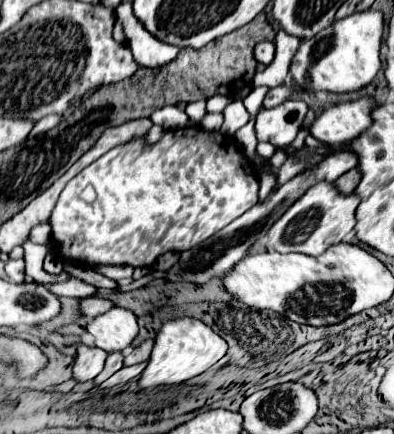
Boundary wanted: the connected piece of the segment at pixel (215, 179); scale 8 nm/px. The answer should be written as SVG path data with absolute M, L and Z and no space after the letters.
M182 127L164 131L162 139L152 145L146 143L144 137L134 137L90 163L82 173L68 181L50 213L48 225L50 237L58 245L56 251L66 261L86 267L152 267L156 259L170 249L188 251L200 245L256 203L258 177L238 149L234 137L202 127Z

